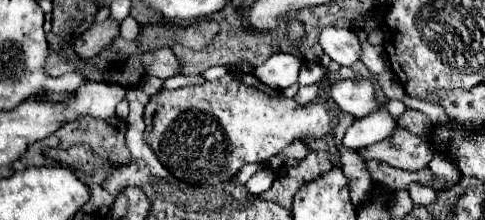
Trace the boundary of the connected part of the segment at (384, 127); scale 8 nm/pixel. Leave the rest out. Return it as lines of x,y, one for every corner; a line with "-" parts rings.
373,80
373,84
375,84
375,90
379,92
381,110
377,110
375,114
367,116
367,118
355,120
347,128
343,144
347,148
351,148
351,150
359,150
359,148
371,146
371,144
375,144
379,140
385,140
395,130
395,120
391,120
391,116
387,112
387,98
385,98
385,94
381,92
381,88
379,88
379,84
375,80

